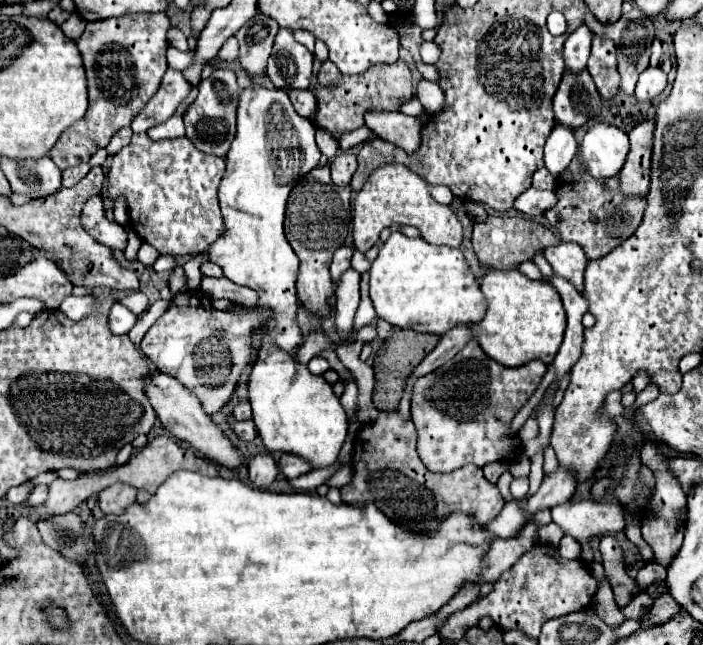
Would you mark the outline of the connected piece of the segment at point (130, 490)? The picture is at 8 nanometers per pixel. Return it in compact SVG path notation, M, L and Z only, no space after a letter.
M112 485L104 489L98 495L98 505L102 513L112 513L112 515L122 515L126 507L130 507L136 501L136 489L130 485Z

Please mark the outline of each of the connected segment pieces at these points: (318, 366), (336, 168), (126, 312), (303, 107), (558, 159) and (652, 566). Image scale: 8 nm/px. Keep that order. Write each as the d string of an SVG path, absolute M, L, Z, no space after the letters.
M314 357L310 363L308 363L308 369L314 373L314 375L324 375L330 367L330 363L324 359L324 357Z
M338 153L332 161L330 161L330 169L332 169L332 181L336 185L350 185L350 179L354 175L358 167L358 161L356 161L356 155L354 153Z
M116 301L116 303L108 309L106 319L108 319L108 329L110 329L114 335L124 335L124 333L128 333L128 331L134 327L134 323L136 323L138 317L136 317L130 309L126 309L122 303Z
M290 89L288 91L290 95L290 101L294 105L294 109L306 117L306 119L312 119L312 115L316 113L316 97L312 91L298 91L298 89Z
M556 125L552 135L546 141L544 147L544 161L546 161L546 169L558 177L572 161L572 155L578 149L578 141L574 137L574 129L572 127L564 127L564 125Z
M648 563L638 571L636 581L640 583L640 587L648 587L648 583L656 581L666 581L666 567L660 563Z

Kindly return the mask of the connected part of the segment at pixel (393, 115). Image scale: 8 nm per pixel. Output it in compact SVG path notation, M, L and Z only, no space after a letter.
M368 111L364 113L366 127L380 139L412 153L420 147L420 121L402 115L400 111Z

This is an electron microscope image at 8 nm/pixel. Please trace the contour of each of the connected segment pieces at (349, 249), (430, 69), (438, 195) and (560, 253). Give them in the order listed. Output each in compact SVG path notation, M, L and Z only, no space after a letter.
M342 245L340 249L336 249L334 259L332 259L332 265L330 265L330 273L332 273L334 283L338 283L340 275L350 267L352 253L354 253L354 245Z
M420 59L416 61L416 69L422 73L424 79L430 79L430 81L438 81L438 79L440 79L438 69L436 69L434 65L426 65L426 63L423 63Z
M430 187L430 195L438 203L446 203L446 205L450 205L454 199L454 195L452 195L452 191L448 191L448 187Z
M560 243L556 247L548 247L548 251L544 251L544 257L558 277L572 281L578 291L584 291L584 271L588 265L588 257L580 245Z

